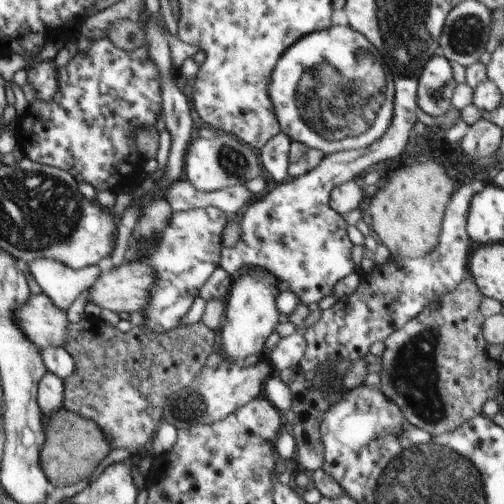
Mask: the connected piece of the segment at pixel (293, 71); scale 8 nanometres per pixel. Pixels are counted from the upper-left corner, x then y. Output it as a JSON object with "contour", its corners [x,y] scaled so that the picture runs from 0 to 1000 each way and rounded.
{"contour":[[[659,50],[655,56],[601,71],[556,111],[536,151],[532,190],[544,206],[556,258],[567,262],[579,280],[611,282],[609,288],[619,294],[627,286],[627,296],[643,298],[643,304],[667,304],[726,294],[746,278],[754,278],[754,270],[770,258],[780,232],[784,171],[774,159],[774,147],[760,127],[754,103],[724,71],[706,63],[694,50]]]}

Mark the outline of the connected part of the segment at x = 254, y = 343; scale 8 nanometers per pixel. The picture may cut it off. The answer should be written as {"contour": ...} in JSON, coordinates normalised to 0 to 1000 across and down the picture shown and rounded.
{"contour":[[[508,530],[508,540],[484,536],[480,544],[458,562],[458,575],[446,599],[448,635],[442,635],[437,663],[437,683],[444,692],[444,706],[452,718],[478,720],[496,702],[512,704],[520,698],[532,667],[554,641],[556,615],[548,611],[548,587],[556,571],[548,567],[556,556],[536,544],[532,536]]]}

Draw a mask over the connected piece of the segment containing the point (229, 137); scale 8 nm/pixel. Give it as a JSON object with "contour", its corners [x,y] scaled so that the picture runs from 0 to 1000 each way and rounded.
{"contour":[[[433,262],[421,278],[401,272],[381,278],[365,313],[365,353],[397,381],[429,381],[456,369],[484,367],[492,357],[524,345],[500,292],[456,264]]]}

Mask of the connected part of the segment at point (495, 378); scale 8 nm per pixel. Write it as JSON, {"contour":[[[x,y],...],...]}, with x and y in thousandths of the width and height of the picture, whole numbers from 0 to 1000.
{"contour":[[[929,546],[897,579],[871,593],[869,611],[837,615],[764,675],[758,732],[752,736],[756,776],[794,810],[813,841],[845,853],[857,869],[903,855],[944,823],[956,821],[956,806],[968,794],[982,794],[988,782],[996,724],[972,710],[964,696],[966,679],[956,659],[964,631],[952,619],[956,591],[960,587],[950,579],[940,552]]]}

